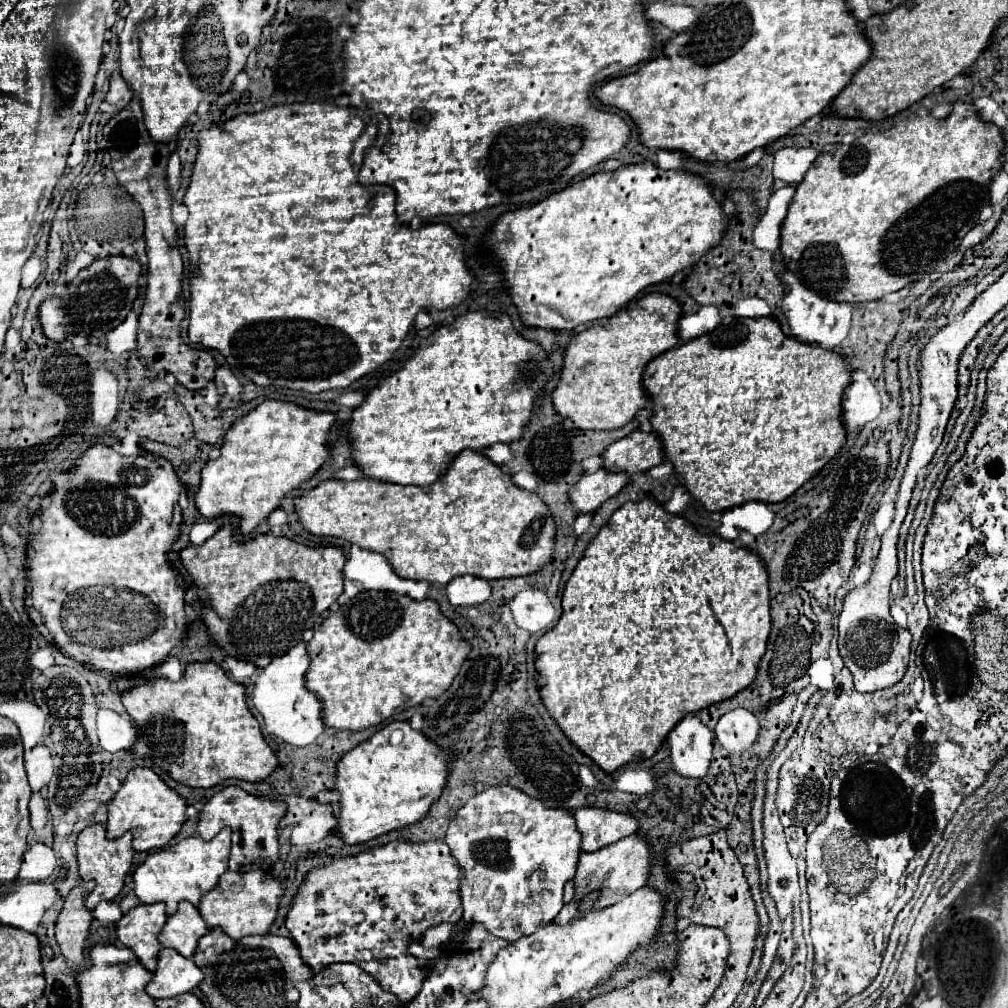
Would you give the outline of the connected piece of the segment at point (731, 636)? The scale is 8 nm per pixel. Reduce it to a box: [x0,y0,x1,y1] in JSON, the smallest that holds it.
[536,499,772,773]

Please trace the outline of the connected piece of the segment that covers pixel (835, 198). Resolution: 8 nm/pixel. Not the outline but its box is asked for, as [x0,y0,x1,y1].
[780,101,1002,303]

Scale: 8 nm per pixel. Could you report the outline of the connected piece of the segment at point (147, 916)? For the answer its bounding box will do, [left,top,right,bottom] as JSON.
[116,903,168,971]

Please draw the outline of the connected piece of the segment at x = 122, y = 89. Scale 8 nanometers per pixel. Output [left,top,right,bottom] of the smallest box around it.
[106,75,132,109]

